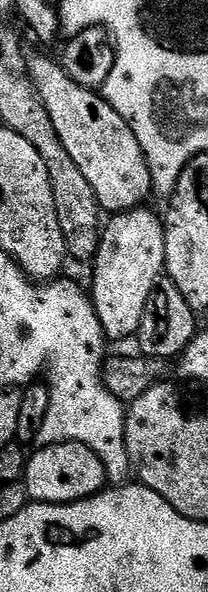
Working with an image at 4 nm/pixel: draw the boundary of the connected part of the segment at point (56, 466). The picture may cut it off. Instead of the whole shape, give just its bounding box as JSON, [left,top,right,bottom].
[22,440,106,505]

